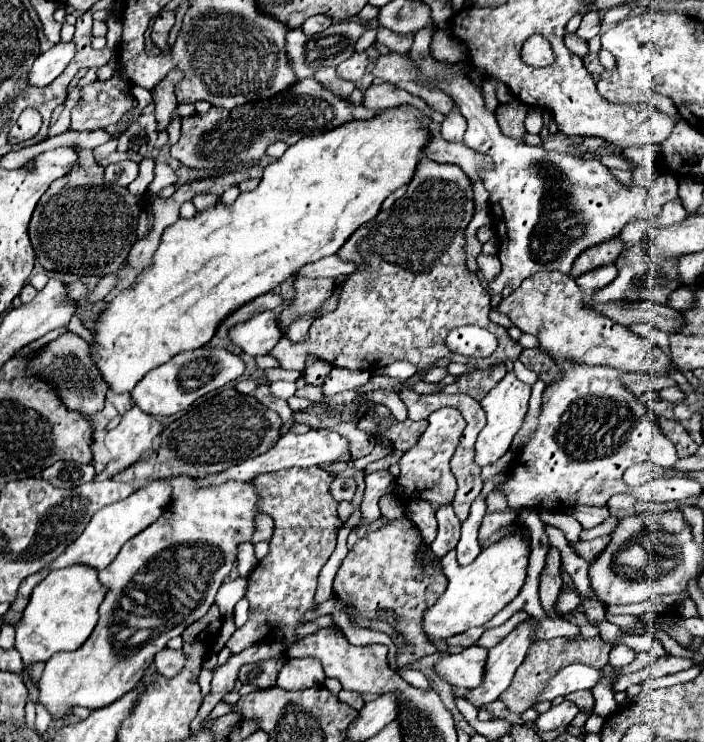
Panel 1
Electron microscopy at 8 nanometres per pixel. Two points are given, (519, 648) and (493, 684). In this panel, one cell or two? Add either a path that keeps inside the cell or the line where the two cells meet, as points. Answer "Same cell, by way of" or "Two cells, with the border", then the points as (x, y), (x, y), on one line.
Same cell, by way of (502, 667)

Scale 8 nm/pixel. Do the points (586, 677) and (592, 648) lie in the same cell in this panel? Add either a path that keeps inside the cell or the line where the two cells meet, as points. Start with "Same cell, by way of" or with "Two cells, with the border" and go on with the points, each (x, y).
Two cells, with the border (538, 701), (537, 698), (546, 689), (548, 681), (564, 669), (564, 667), (573, 664), (584, 664), (601, 670)

